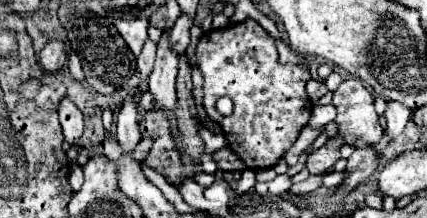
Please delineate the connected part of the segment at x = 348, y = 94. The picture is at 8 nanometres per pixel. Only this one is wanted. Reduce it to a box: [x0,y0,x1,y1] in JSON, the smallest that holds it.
[332,78,384,146]

